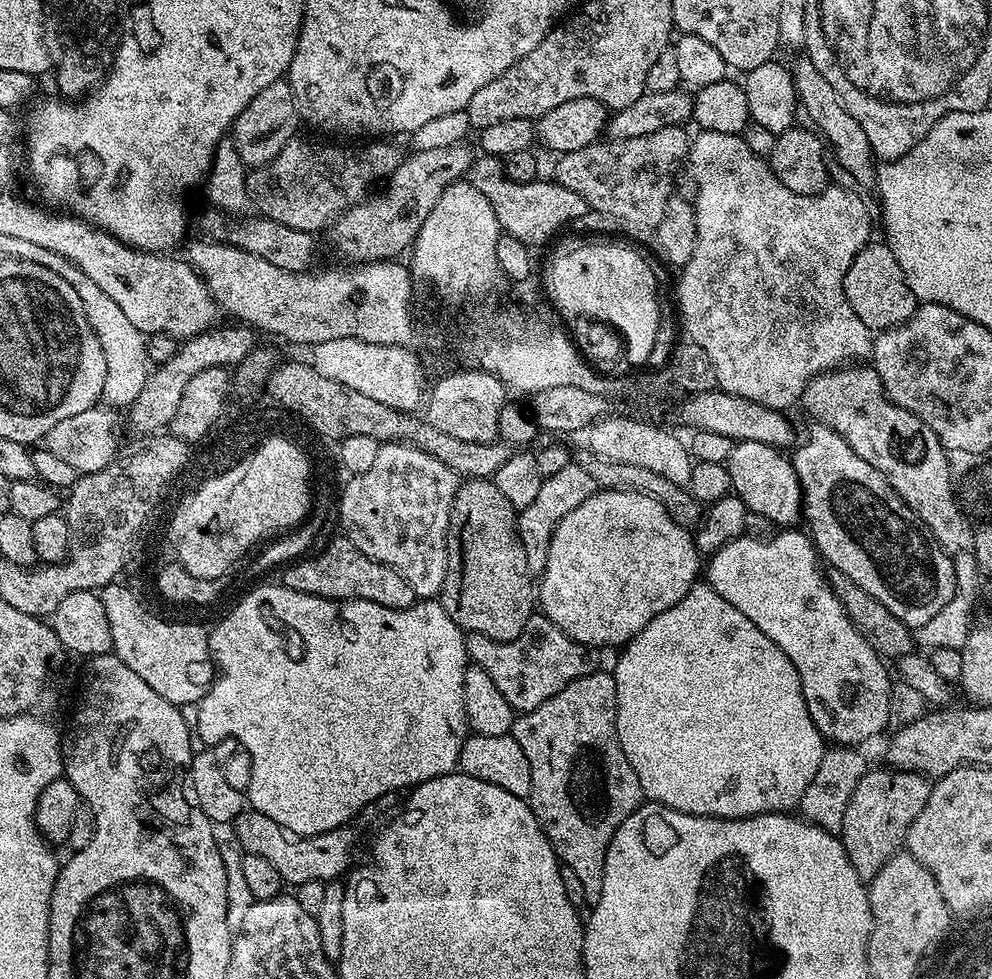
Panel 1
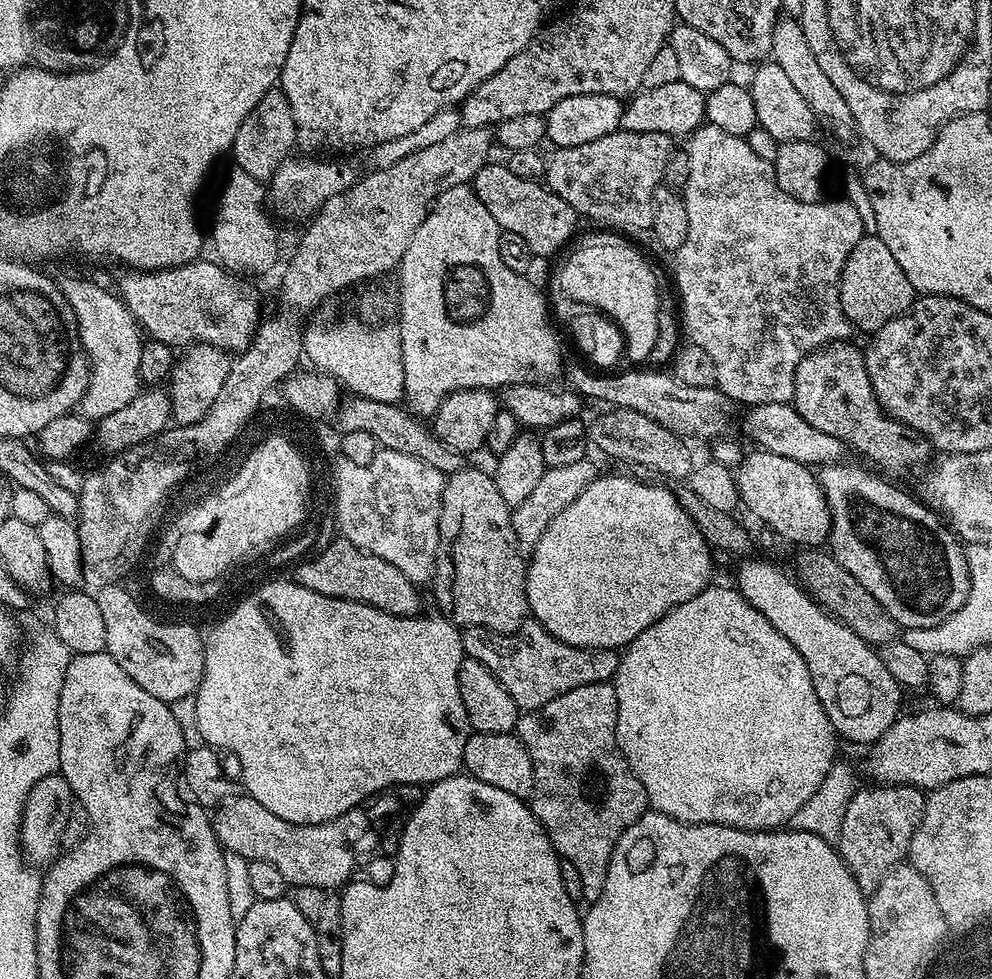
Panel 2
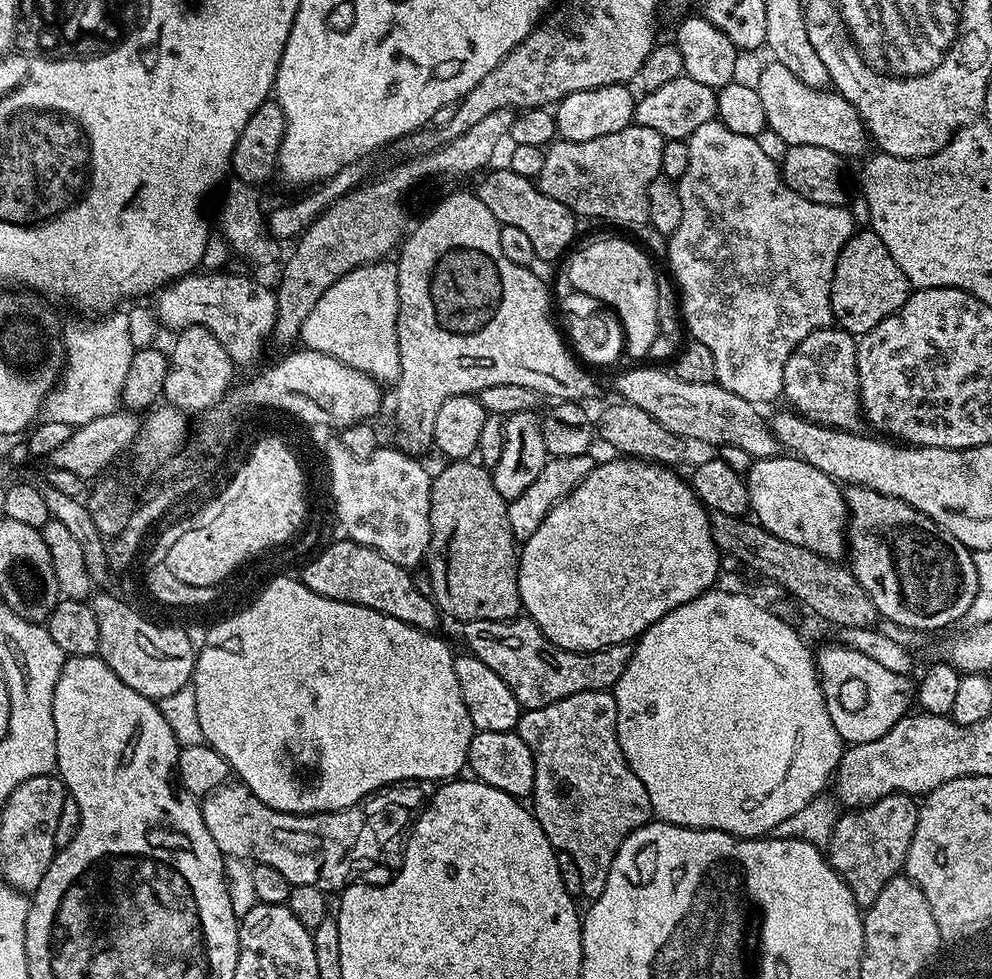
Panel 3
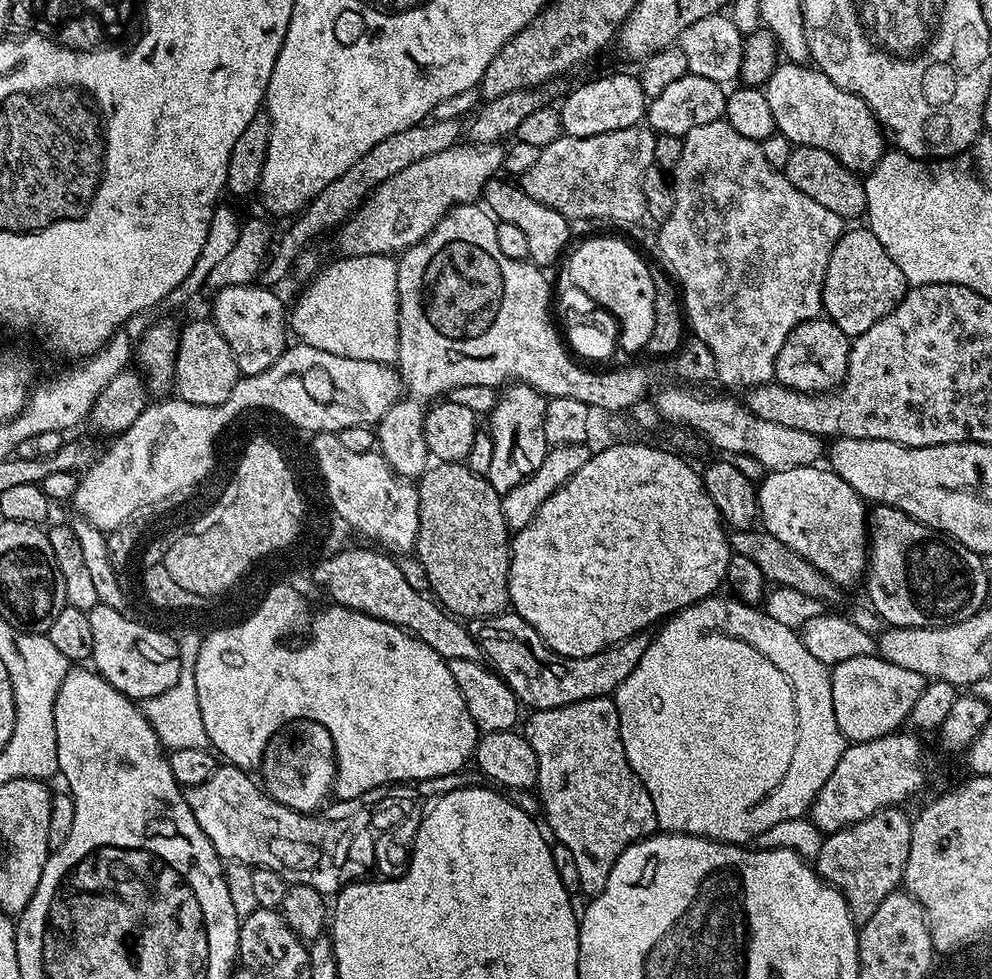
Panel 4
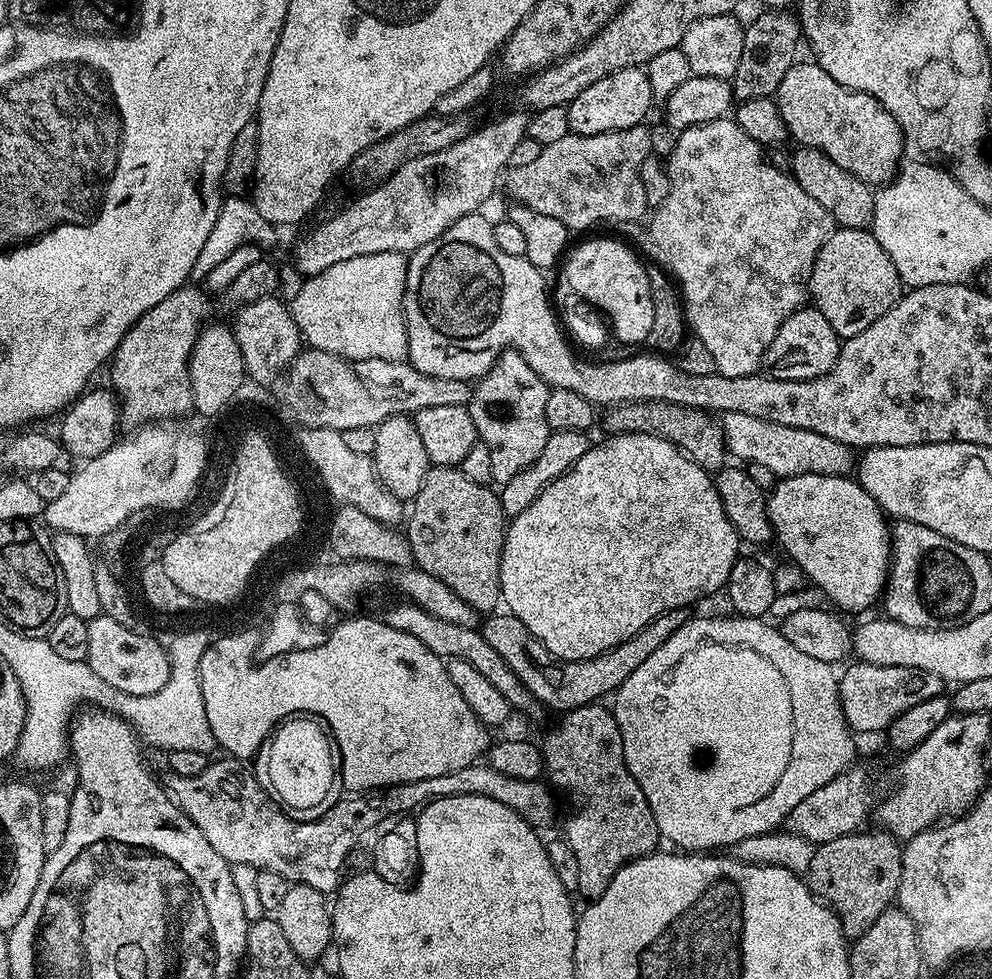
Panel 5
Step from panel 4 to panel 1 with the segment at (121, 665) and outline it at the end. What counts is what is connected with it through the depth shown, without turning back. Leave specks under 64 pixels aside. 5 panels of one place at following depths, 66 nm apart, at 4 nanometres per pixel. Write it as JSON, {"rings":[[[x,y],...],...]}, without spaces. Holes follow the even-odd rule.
{"rings":[[[109,588],[101,600],[110,621],[112,652],[138,678],[143,678],[166,702],[177,706],[199,704],[214,679],[214,661],[208,645],[209,633],[196,624],[175,624],[175,619],[142,610],[124,589]]]}

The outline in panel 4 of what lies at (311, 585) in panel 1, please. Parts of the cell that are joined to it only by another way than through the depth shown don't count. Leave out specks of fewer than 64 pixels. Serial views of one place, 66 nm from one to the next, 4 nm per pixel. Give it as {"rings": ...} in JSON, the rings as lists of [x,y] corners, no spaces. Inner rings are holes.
{"rings":[[[350,546],[341,547],[344,548],[341,552],[318,561],[316,569],[310,573],[311,583],[317,589],[320,587],[332,599],[329,601],[333,605],[403,628],[405,632],[426,642],[426,646],[430,646],[430,650],[434,650],[443,660],[481,659],[480,641],[476,639],[473,629],[468,629],[469,625],[463,619],[441,608],[428,592],[419,592],[407,584],[399,563],[387,551],[372,546],[346,547]]]}

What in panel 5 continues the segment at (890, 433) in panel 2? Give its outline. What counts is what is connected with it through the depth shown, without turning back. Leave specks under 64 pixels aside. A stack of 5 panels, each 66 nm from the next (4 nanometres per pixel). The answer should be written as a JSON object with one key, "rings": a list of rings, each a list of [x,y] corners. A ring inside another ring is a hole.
{"rings":[[[814,306],[799,308],[790,318],[778,326],[774,342],[764,355],[763,371],[779,380],[809,380],[826,374],[834,366],[840,353],[841,337],[836,335],[834,326]]]}

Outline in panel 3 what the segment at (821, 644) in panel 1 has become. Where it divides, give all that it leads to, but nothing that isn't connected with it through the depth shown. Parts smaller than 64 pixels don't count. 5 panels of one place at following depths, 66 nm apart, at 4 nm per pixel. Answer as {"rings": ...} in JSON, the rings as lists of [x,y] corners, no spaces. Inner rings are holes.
{"rings":[[[835,647],[815,653],[816,670],[826,698],[826,710],[830,710],[830,722],[834,722],[834,730],[838,730],[849,745],[874,742],[874,738],[882,738],[890,726],[909,715],[911,708],[908,707],[914,704],[913,681],[911,684],[908,676],[886,670],[886,666],[874,662],[874,658],[866,658],[866,654],[858,654],[858,650]]]}

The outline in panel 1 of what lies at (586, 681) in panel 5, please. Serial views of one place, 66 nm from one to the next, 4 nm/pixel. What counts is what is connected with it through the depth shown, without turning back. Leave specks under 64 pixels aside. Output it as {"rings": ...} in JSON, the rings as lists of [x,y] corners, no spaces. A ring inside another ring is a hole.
{"rings":[[[533,614],[526,622],[522,634],[513,640],[491,640],[486,634],[470,632],[465,635],[468,659],[486,674],[494,686],[506,697],[506,702],[520,714],[532,712],[542,702],[554,698],[558,690],[566,690],[570,682],[586,674],[597,671],[598,664],[593,649],[571,640],[550,618],[543,614]]]}

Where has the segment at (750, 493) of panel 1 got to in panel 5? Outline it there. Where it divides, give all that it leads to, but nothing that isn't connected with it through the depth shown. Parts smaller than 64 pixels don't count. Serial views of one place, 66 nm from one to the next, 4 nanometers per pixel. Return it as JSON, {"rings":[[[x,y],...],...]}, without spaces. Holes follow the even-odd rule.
{"rings":[[[798,474],[777,479],[772,491],[767,493],[768,517],[772,523],[775,543],[784,547],[791,563],[804,571],[805,577],[815,587],[821,588],[827,599],[841,613],[864,612],[872,603],[881,599],[888,583],[888,569],[892,559],[890,524],[878,502],[866,494],[860,481],[847,476],[827,476],[826,474]]]}

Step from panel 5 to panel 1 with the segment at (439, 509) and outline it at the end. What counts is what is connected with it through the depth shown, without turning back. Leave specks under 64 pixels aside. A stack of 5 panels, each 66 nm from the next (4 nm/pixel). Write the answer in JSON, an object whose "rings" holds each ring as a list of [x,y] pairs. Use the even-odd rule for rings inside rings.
{"rings":[[[465,479],[461,483],[460,489],[456,491],[456,497],[452,503],[452,513],[450,514],[450,526],[448,527],[448,569],[446,570],[446,582],[438,599],[440,605],[446,610],[446,614],[450,614],[450,618],[454,618],[454,622],[458,627],[463,628],[465,633],[477,632],[478,634],[486,634],[491,640],[513,640],[518,638],[518,634],[522,634],[526,622],[534,614],[534,574],[530,570],[530,566],[526,566],[526,550],[522,546],[520,537],[516,535],[517,515],[517,509],[512,508],[510,502],[506,502],[505,496],[502,495],[502,490],[498,490],[498,486],[491,479]]]}

